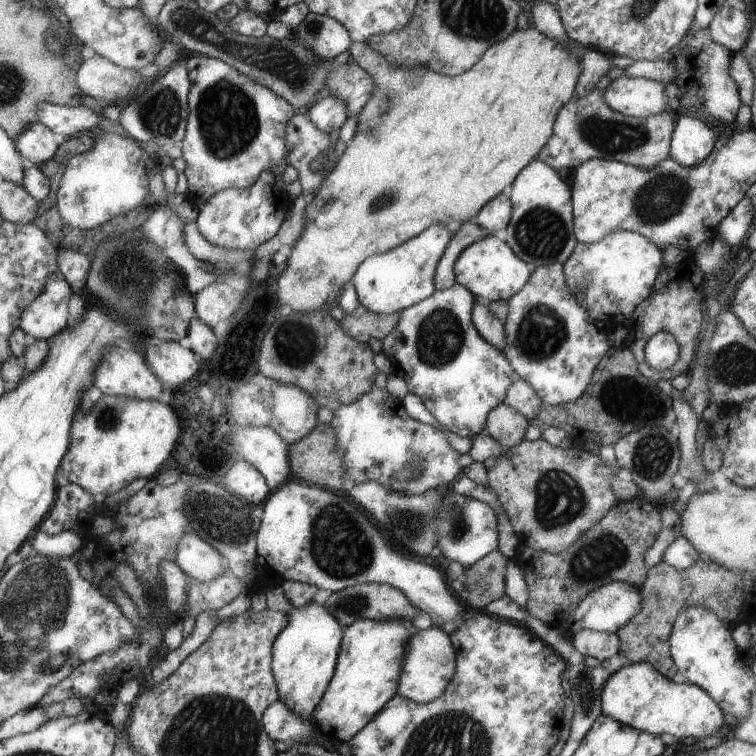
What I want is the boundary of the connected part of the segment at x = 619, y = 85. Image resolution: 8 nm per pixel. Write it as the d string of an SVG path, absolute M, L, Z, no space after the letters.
M622 75L604 89L605 100L617 113L627 117L650 118L668 111L665 84L642 77Z

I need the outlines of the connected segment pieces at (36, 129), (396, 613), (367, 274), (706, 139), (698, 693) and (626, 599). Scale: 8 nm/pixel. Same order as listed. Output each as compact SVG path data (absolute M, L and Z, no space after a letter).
M34 122L13 141L18 152L24 158L28 158L32 164L40 166L56 154L61 139L47 126Z
M364 583L358 586L348 587L344 590L333 592L325 602L326 608L342 624L347 627L357 620L362 619L404 619L406 623L410 621L414 626L414 608L409 598L393 585L386 583Z
M430 225L422 234L407 240L399 247L381 255L369 256L357 268L352 280L359 304L372 312L389 315L393 312L401 313L404 309L432 296L437 290L434 282L437 262L445 253L453 233L453 227Z
M690 112L680 116L674 127L670 158L690 168L708 159L716 144L714 130Z
M639 662L624 665L612 673L604 682L605 685L601 694L601 711L612 720L617 720L623 725L653 733L656 736L668 733L676 736L679 740L693 736L696 741L700 741L712 736L714 732L718 732L724 724L723 710L717 701L710 696L710 693L707 693L698 685L671 681L669 677L655 669L650 663Z
M622 581L609 582L594 589L577 606L570 620L568 620L566 630L569 631L569 634L576 634L582 629L617 633L638 614L642 603L644 603L644 597L641 595L639 588Z

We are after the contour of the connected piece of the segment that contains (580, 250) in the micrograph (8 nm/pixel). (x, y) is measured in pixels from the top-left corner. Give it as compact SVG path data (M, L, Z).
M617 230L606 235L597 243L578 243L576 250L563 264L569 287L588 309L589 315L594 320L602 322L602 326L608 329L615 323L624 324L624 321L630 318L638 305L649 298L652 286L656 282L656 276L664 264L664 258L662 258L659 245L654 244L649 237L642 236L639 232Z

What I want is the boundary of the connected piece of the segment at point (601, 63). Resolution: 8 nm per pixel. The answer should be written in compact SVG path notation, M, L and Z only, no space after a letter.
M587 49L580 60L581 73L575 86L577 99L585 97L597 86L597 82L612 68L614 55L608 55L596 49Z

